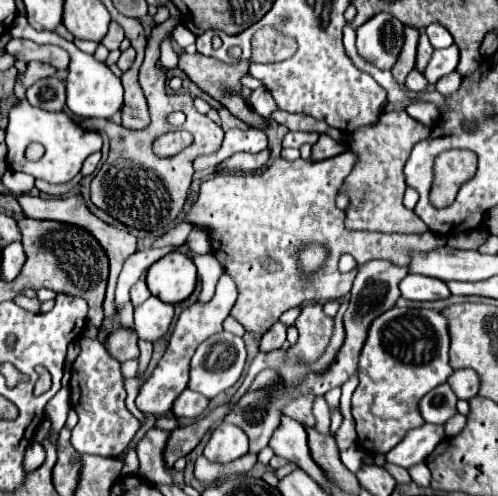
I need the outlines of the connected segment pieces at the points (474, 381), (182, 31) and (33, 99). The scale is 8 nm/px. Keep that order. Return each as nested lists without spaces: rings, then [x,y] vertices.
[[[459,369],[455,371],[455,375],[451,375],[451,379],[447,379],[447,383],[451,385],[451,389],[455,391],[455,395],[459,399],[471,399],[477,395],[479,387],[481,387],[481,379],[475,371],[471,369]]]
[[[177,25],[177,27],[173,29],[173,33],[171,33],[171,39],[177,41],[181,47],[187,47],[187,45],[195,43],[195,35],[193,35],[185,25]]]
[[[55,77],[41,79],[33,87],[27,89],[27,101],[33,107],[45,109],[45,111],[63,111],[65,109],[65,83]]]

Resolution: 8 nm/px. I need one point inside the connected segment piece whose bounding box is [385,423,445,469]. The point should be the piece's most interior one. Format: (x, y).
(416, 447)

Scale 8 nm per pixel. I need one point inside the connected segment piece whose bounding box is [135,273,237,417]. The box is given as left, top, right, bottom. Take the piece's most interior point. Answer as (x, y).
(198, 322)

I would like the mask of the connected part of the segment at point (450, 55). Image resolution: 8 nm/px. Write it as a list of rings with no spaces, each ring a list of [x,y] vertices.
[[[451,45],[447,49],[437,49],[423,75],[429,79],[431,85],[435,85],[437,79],[453,73],[457,69],[457,65],[459,65],[459,47]]]

